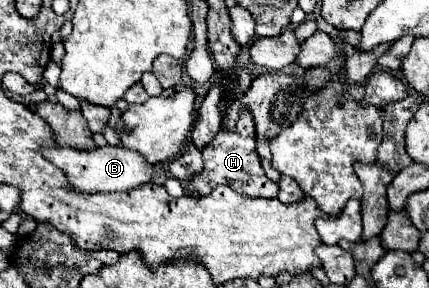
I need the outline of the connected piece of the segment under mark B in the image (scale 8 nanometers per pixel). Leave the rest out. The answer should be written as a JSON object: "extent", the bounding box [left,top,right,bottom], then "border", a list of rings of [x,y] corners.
{"extent":[39,146,153,194],"border":[[[51,146],[39,148],[39,152],[57,168],[61,168],[67,176],[71,190],[81,194],[95,194],[95,192],[123,192],[147,184],[153,176],[153,166],[145,162],[145,158],[133,150],[121,146],[103,146],[93,150],[73,150],[67,146]]]}

